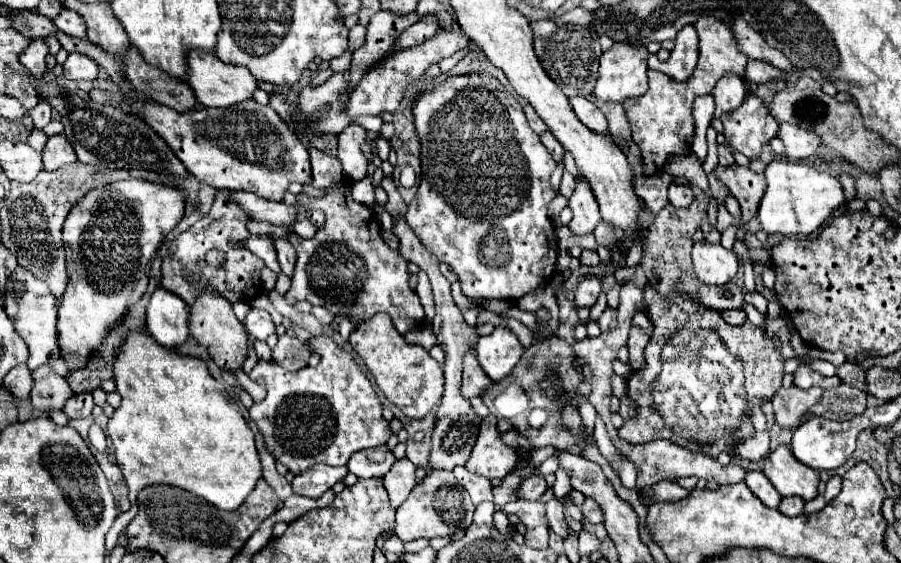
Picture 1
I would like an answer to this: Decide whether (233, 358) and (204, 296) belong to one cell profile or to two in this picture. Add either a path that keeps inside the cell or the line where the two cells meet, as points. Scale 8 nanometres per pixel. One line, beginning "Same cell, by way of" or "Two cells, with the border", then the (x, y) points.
Same cell, by way of (216, 327)

